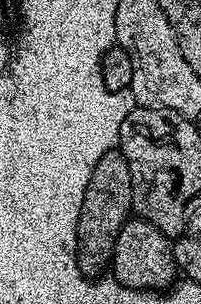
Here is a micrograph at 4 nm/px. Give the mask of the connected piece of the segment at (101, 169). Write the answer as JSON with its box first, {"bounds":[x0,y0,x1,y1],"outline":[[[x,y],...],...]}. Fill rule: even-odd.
{"bounds":[78,150,132,277],"outline":[[[121,150],[104,153],[88,177],[88,189],[84,189],[84,201],[78,218],[78,268],[87,277],[98,277],[111,266],[114,246],[120,229],[132,215],[132,173],[128,173],[128,161]]]}

